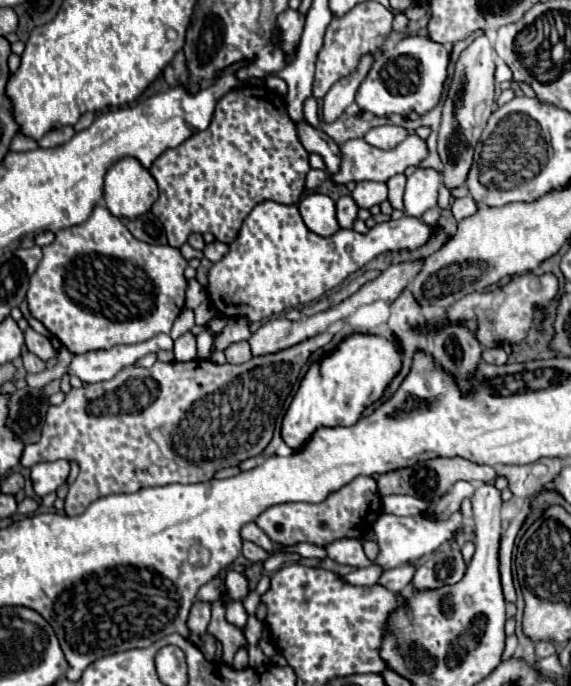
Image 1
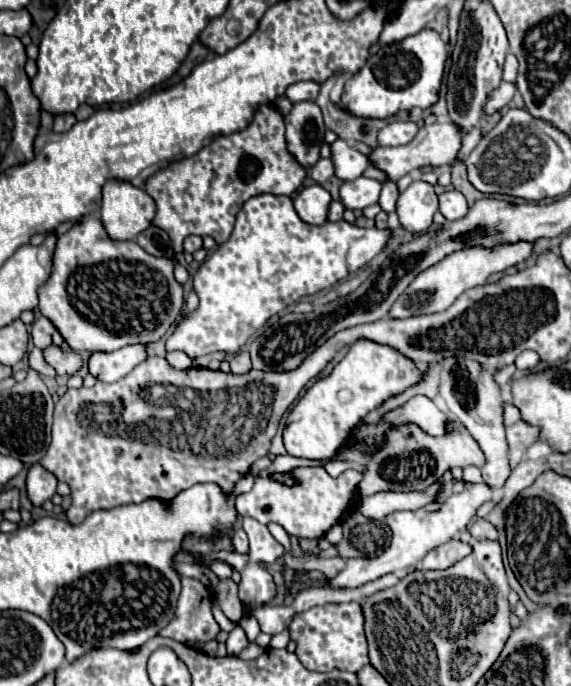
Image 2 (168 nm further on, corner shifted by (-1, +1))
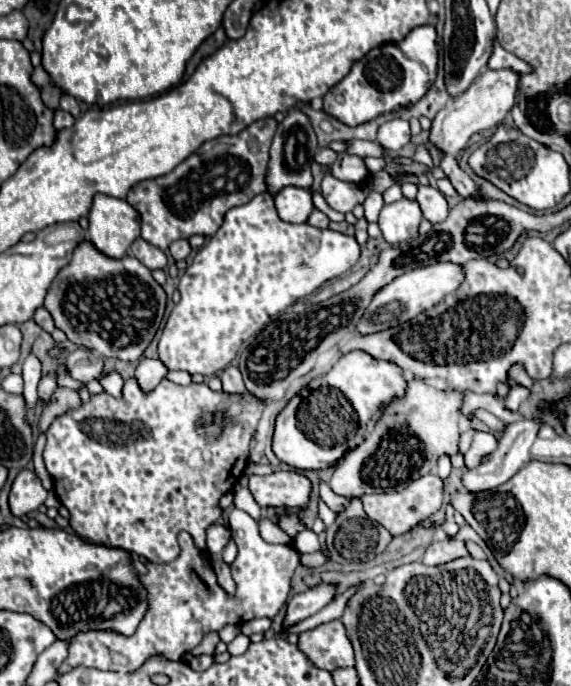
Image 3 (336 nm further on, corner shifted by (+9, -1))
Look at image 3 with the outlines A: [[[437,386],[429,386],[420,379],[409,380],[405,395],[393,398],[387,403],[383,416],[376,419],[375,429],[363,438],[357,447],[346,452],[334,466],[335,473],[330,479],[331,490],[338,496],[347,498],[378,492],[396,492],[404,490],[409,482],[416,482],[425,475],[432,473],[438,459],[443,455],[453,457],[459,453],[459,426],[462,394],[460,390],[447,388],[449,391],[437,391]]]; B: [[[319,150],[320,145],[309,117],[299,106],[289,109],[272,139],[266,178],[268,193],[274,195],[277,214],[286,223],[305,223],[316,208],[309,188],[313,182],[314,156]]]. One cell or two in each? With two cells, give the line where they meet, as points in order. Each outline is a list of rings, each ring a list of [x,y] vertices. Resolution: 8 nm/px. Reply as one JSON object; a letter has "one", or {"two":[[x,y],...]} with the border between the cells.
{"A":"one","B":{"two":[[308,189],[293,185],[283,186],[274,196]]}}

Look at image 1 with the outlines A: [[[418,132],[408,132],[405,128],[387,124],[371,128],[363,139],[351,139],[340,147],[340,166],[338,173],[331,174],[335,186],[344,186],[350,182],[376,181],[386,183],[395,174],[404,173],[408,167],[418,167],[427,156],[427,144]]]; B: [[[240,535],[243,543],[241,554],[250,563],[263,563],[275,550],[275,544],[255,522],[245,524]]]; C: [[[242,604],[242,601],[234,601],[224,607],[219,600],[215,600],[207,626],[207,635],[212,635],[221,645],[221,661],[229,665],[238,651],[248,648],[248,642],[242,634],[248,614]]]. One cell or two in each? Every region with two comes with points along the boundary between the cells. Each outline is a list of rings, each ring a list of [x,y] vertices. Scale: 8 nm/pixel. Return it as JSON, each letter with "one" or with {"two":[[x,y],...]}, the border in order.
{"A":{"two":[[409,133],[392,149],[385,150],[362,139]]},"B":{"two":[[242,541],[252,541],[270,552]]},"C":{"two":[[226,607],[224,617],[241,629]]}}

